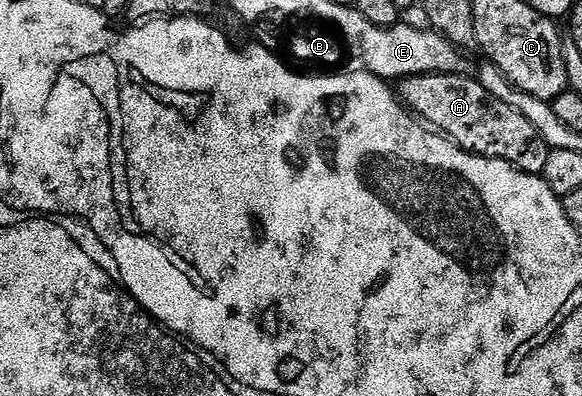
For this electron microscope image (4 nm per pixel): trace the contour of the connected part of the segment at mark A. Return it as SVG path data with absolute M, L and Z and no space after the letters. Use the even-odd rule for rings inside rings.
M419 74L399 83L398 97L417 118L449 137L457 146L483 158L509 162L527 174L543 175L550 147L522 112L498 100L475 78L458 74Z

